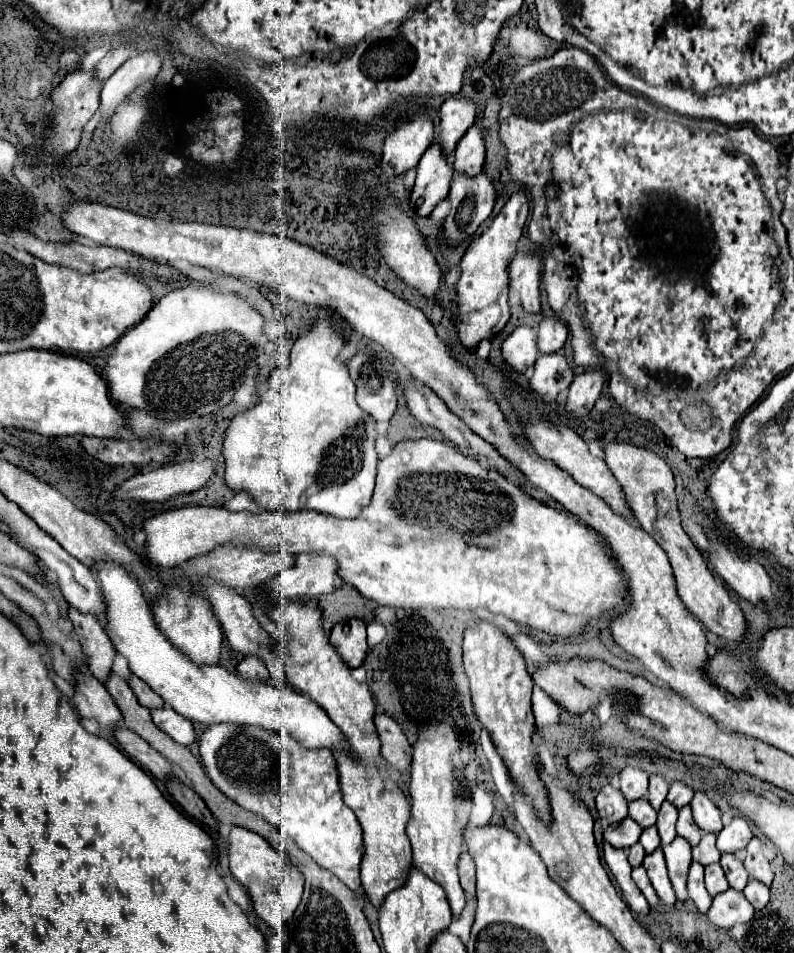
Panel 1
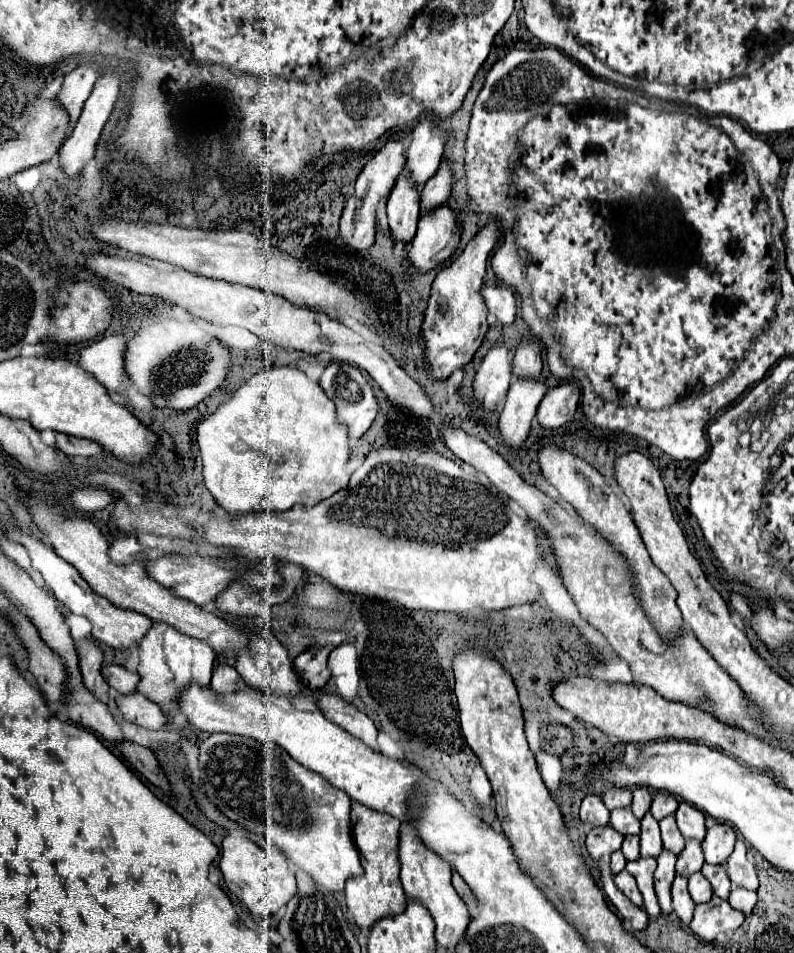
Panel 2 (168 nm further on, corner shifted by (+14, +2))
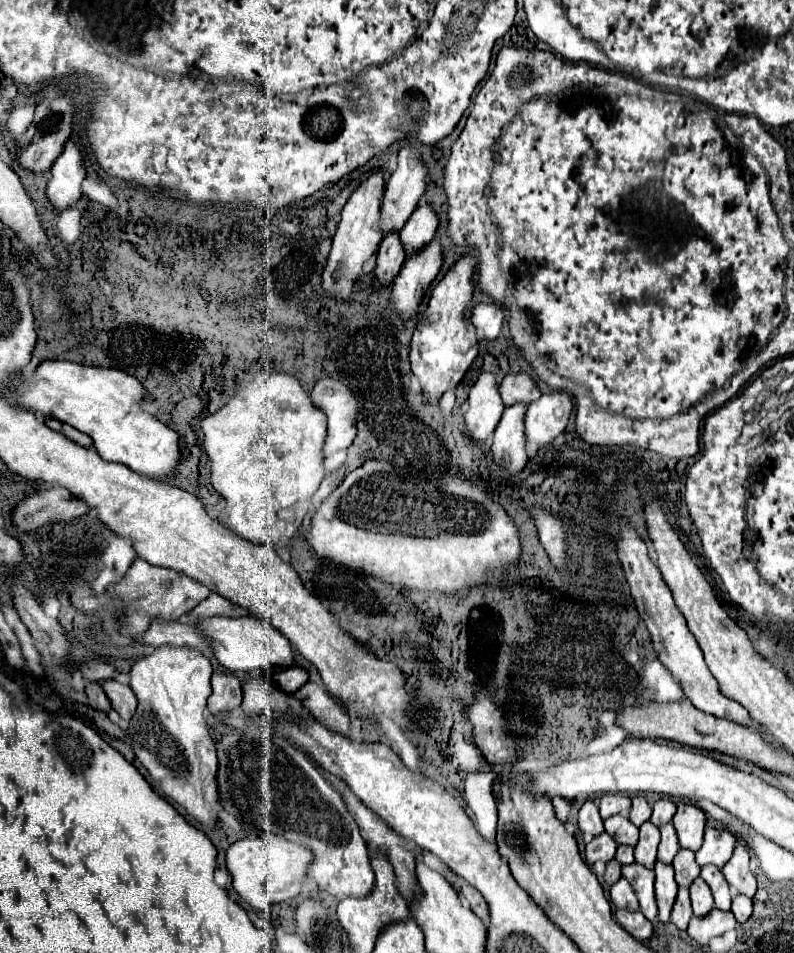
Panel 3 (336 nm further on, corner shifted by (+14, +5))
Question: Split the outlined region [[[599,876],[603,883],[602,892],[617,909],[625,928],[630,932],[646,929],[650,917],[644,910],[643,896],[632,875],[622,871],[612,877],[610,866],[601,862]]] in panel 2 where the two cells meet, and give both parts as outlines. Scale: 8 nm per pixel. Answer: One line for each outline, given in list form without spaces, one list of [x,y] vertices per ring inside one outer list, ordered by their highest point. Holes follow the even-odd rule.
[[[600,863],[600,879],[602,880],[602,892],[606,896],[607,901],[610,901],[617,909],[625,928],[630,932],[638,932],[644,930],[648,926],[650,917],[644,908],[633,905],[633,902],[627,898],[621,890],[615,886],[614,878],[611,875],[610,866]]]
[[[622,871],[613,878],[617,889],[621,890],[633,902],[633,905],[644,908],[643,896],[639,892],[636,880],[628,871]]]

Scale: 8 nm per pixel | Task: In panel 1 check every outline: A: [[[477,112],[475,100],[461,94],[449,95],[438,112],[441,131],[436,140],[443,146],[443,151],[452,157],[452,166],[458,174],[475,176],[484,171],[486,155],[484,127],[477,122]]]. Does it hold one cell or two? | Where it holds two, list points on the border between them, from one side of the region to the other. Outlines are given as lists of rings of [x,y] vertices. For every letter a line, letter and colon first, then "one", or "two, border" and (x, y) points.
A: two, border (476, 120), (456, 142), (451, 153), (452, 156)

